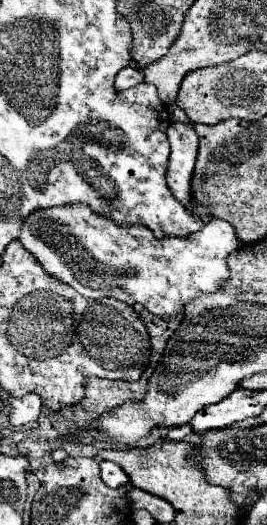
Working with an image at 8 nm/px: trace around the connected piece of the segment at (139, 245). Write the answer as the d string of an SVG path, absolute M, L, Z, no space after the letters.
M77 203L77 205L67 205L67 207L53 207L53 209L43 209L43 211L35 211L35 215L27 215L21 223L21 233L19 233L19 243L31 253L35 255L35 259L41 263L41 267L45 267L47 275L63 281L65 285L73 287L77 293L81 293L83 297L87 299L101 299L101 297L115 297L127 305L133 305L133 303L141 303L145 309L149 309L151 313L155 315L161 315L161 317L171 317L171 315L177 315L179 311L183 311L183 305L185 301L189 301L191 297L195 297L197 293L215 293L219 291L219 287L227 281L229 277L229 269L227 269L227 257L239 247L239 239L235 235L235 229L231 227L231 223L227 221L221 221L221 219L209 219L205 221L205 225L197 231L197 233L191 233L189 237L167 237L167 239L155 239L155 235L147 229L147 227L141 227L141 225L119 225L119 223L113 223L111 219L91 211L91 207L87 207L85 203Z

